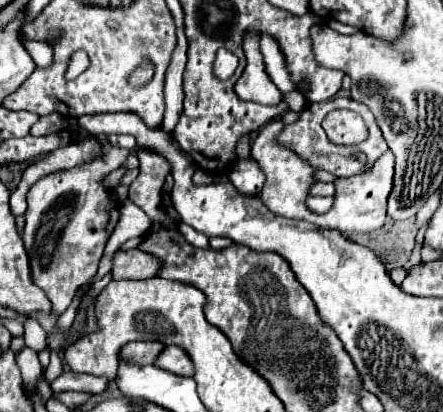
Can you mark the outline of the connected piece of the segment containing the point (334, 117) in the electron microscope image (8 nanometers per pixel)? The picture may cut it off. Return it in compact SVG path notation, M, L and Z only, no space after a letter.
M332 110L326 116L326 134L338 144L356 144L366 138L366 126L356 112Z

